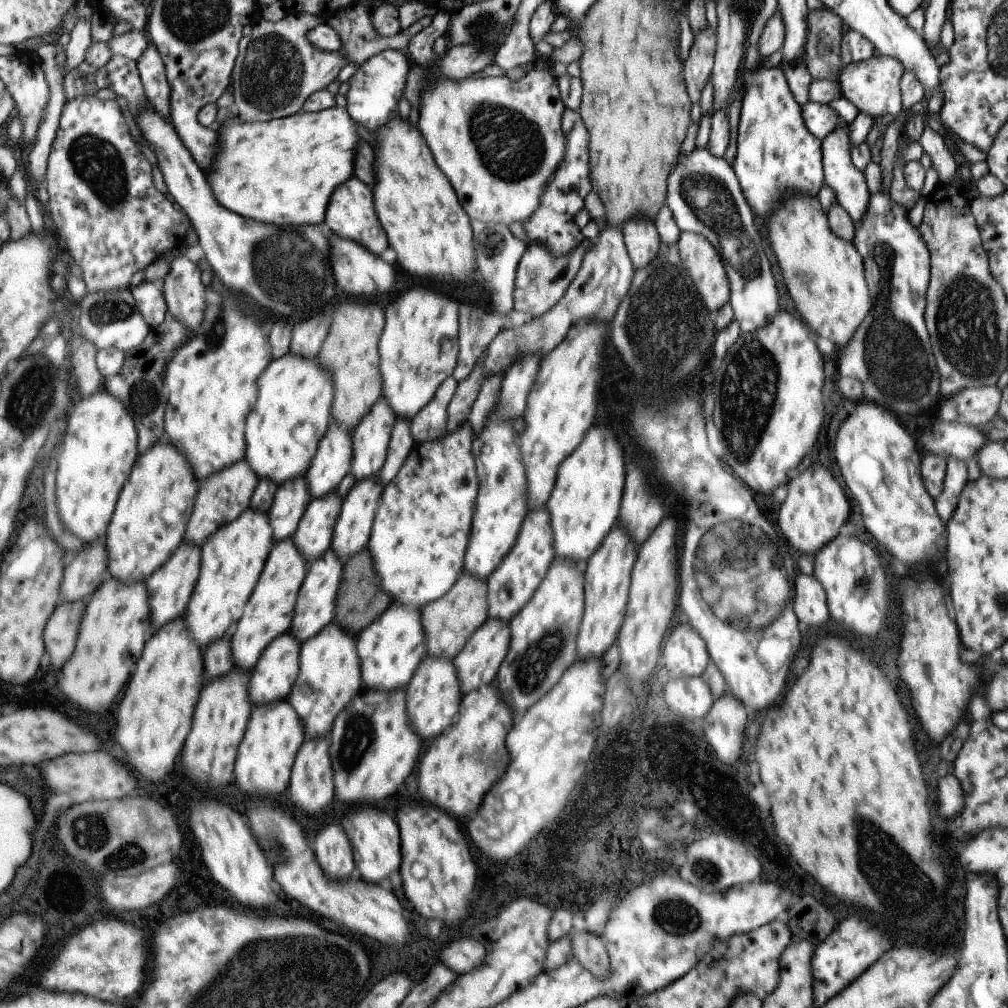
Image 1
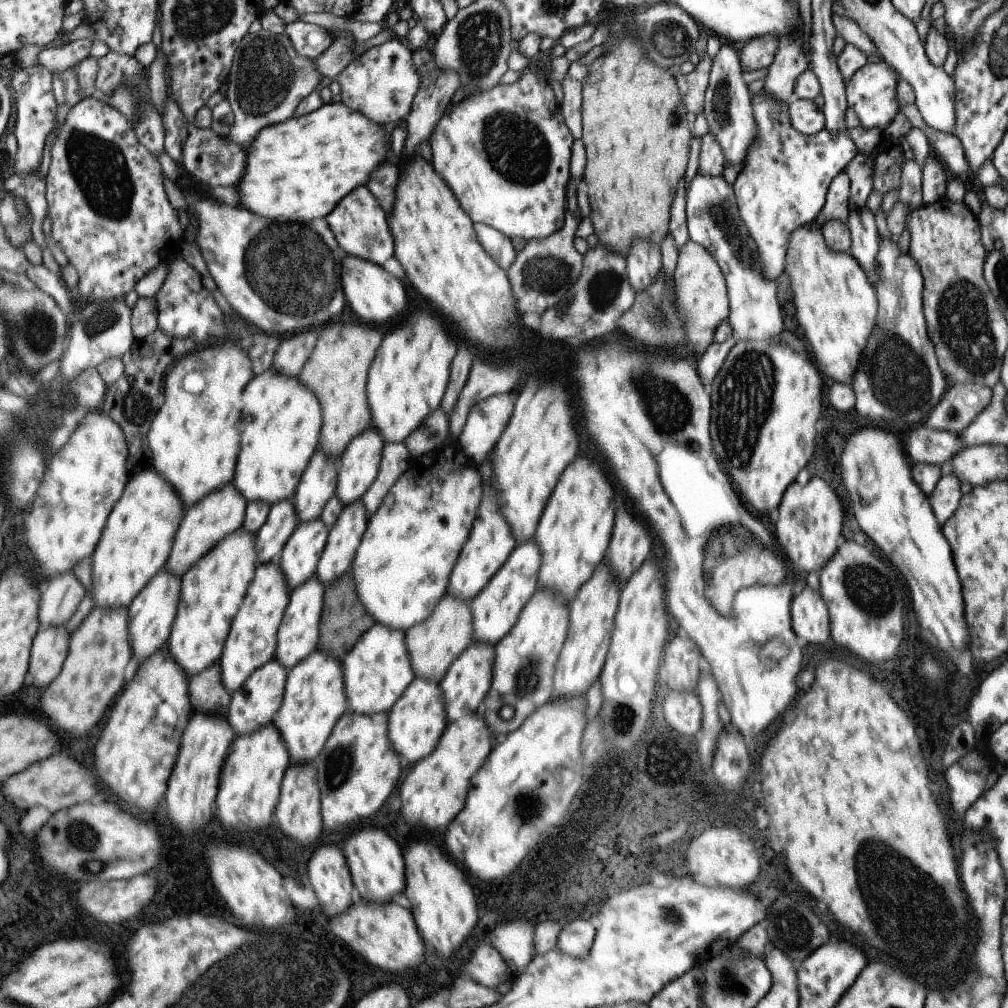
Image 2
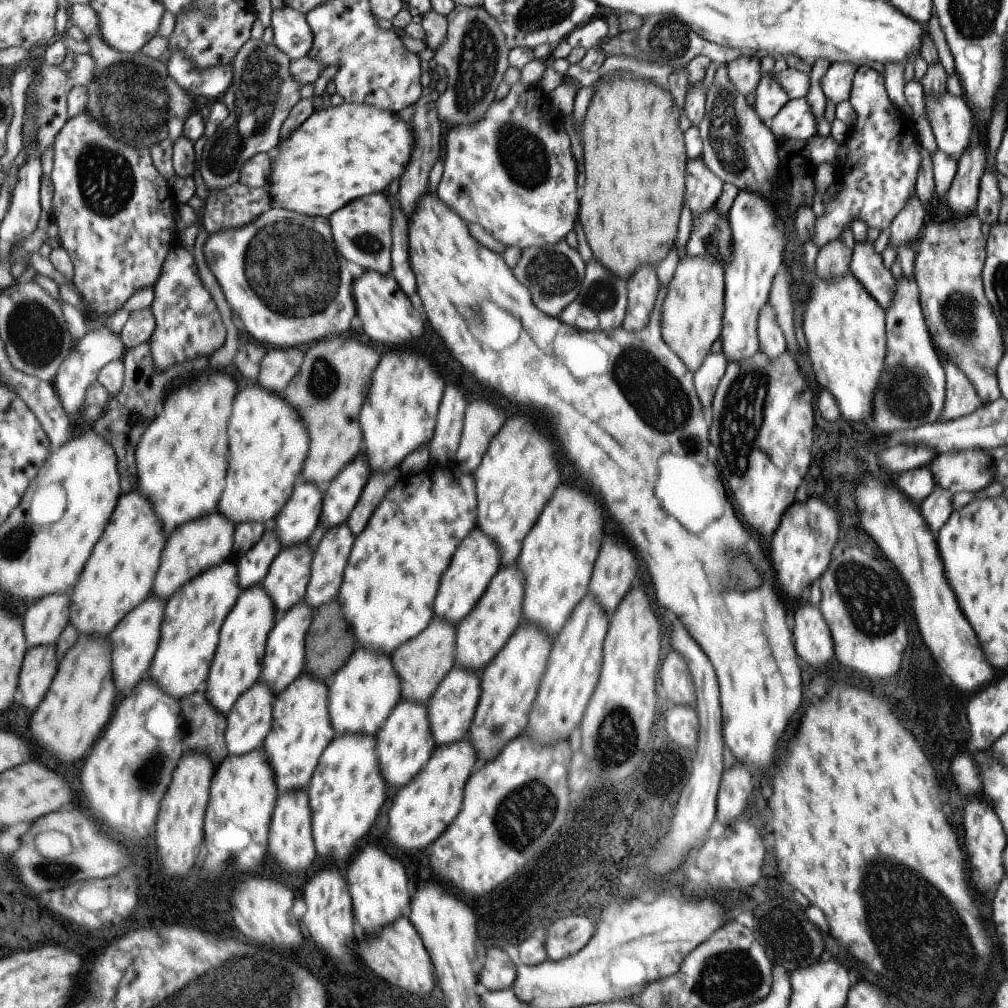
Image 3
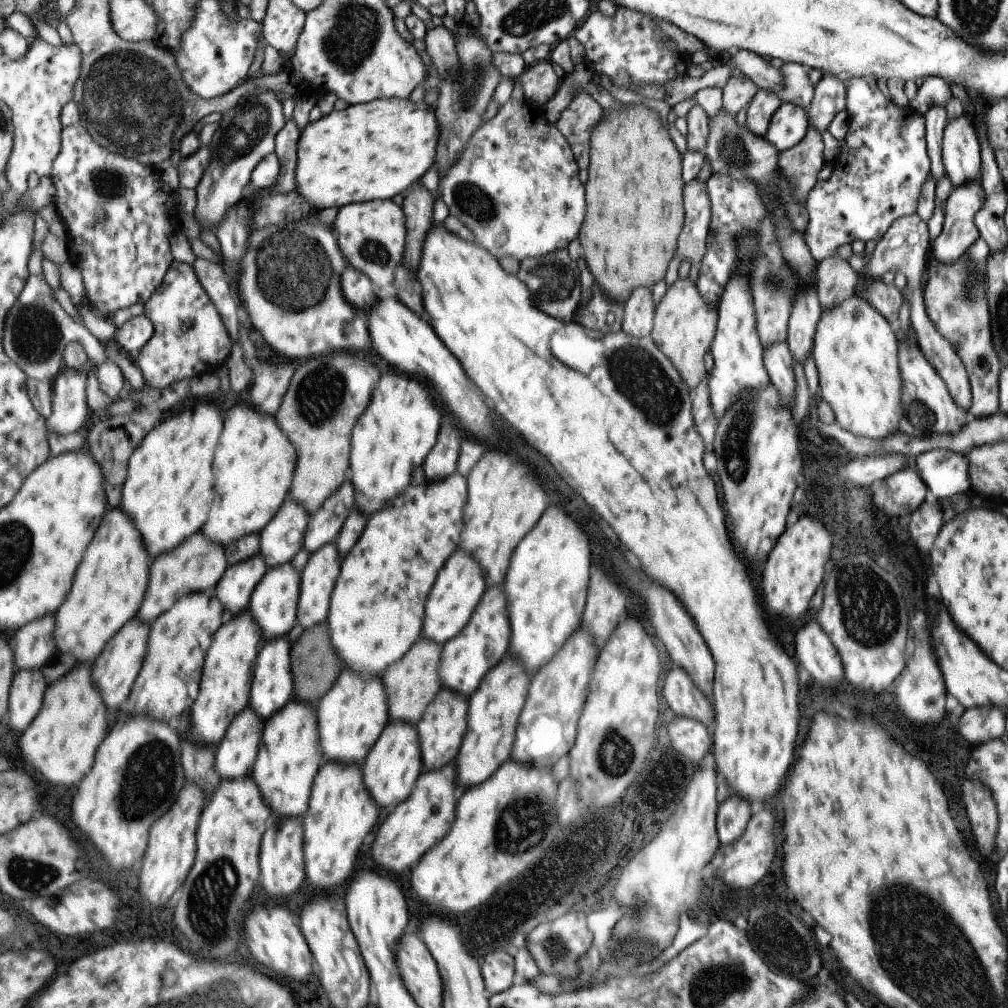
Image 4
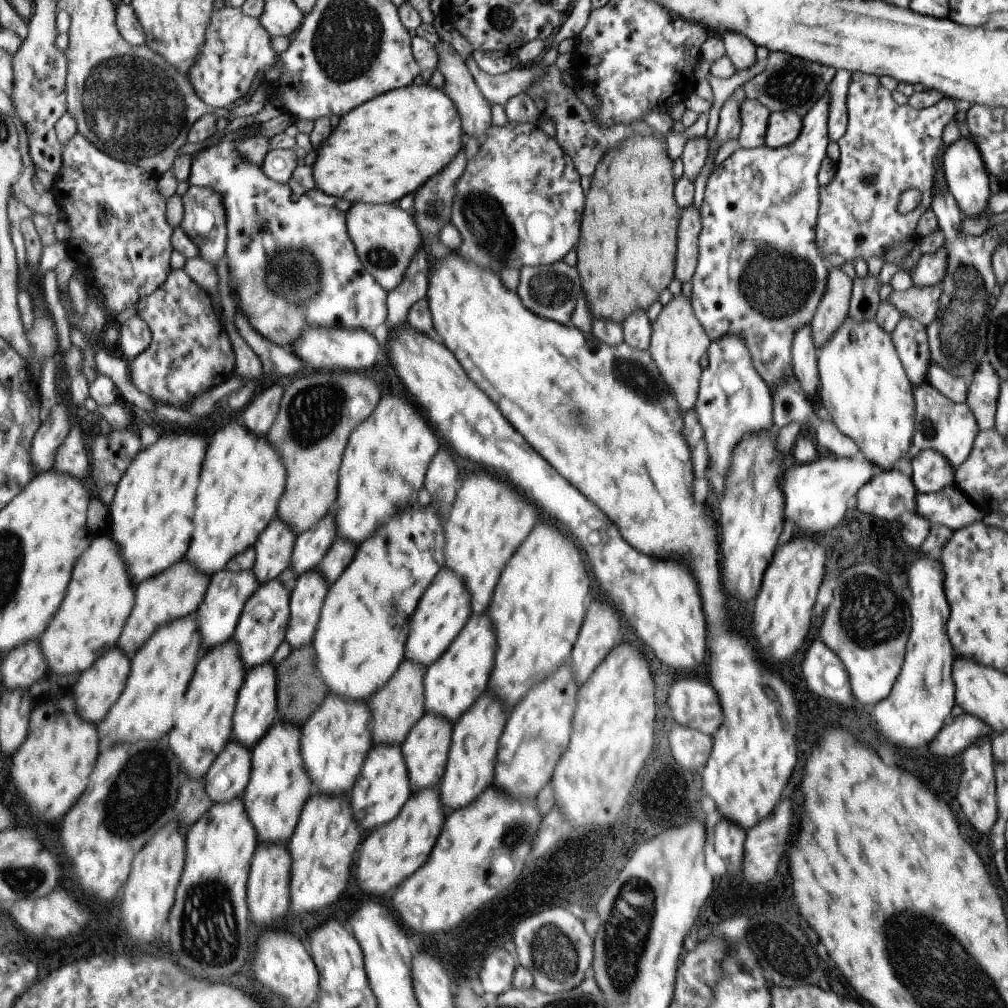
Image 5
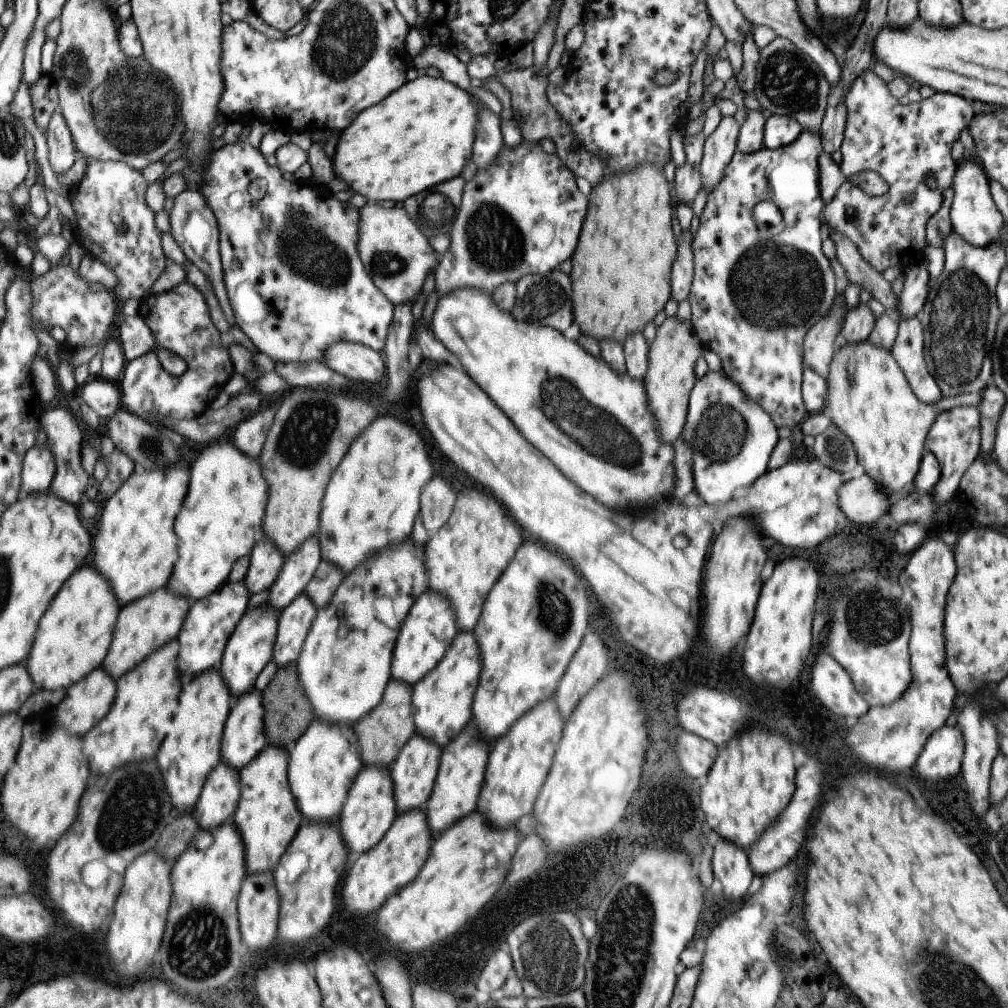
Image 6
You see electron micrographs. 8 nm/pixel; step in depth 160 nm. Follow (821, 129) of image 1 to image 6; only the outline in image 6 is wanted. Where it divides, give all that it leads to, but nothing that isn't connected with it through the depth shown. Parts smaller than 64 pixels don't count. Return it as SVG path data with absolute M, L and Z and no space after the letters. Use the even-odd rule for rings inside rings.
M769 115L765 118L762 146L776 149L793 142L802 131L796 120L783 115Z

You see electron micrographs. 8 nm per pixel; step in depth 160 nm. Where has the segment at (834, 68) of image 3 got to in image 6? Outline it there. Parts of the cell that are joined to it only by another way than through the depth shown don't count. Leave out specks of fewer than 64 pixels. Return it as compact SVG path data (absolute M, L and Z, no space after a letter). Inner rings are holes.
M803 129L793 142L776 149L768 149L762 146L759 150L749 154L743 154L736 150L731 160L724 166L716 185L713 185L712 189L706 194L707 201L698 216L699 225L695 233L692 234L691 246L692 255L694 256L694 273L690 284L690 291L687 295L691 311L691 326L694 328L694 332L699 337L704 348L717 354L724 373L739 385L743 394L758 402L759 406L762 406L762 409L767 411L767 414L771 417L777 429L780 426L786 426L789 431L797 424L799 425L807 414L800 395L803 337L807 330L811 328L811 325L816 323L829 310L836 297L839 286L833 276L831 267L829 267L829 260L825 258L821 250L823 236L825 234L824 225L821 220L824 204L819 196L818 187L817 159L821 151L823 150L820 137L816 132L807 129ZM761 201L769 201L779 209L783 226L778 234L770 234L768 226L756 226L752 210L754 205Z

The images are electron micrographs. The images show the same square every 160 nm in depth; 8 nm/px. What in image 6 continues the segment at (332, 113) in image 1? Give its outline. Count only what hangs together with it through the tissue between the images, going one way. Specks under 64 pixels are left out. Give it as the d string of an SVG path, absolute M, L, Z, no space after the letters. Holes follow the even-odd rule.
M426 74L370 106L341 132L333 155L336 177L370 203L403 202L464 171L474 155L478 104L463 87Z

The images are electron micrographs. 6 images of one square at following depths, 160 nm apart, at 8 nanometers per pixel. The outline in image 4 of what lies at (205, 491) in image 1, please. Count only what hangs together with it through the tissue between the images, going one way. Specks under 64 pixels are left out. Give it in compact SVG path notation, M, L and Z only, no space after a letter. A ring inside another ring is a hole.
M203 532L193 534L193 538L187 538L187 542L179 544L175 550L153 561L149 582L151 590L147 588L147 596L139 610L139 618L141 620L147 618L147 622L155 622L171 606L175 606L181 600L181 596L191 592L203 592L217 586L228 567L225 548L221 544L209 540Z

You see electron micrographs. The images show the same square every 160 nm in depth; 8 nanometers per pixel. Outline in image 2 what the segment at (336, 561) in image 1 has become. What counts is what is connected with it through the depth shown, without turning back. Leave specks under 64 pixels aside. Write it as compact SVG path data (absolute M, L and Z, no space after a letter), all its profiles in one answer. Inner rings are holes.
M315 573L309 581L298 586L290 594L290 605L278 632L278 649L275 658L279 659L288 670L294 669L315 649L321 647L322 614L325 610L327 586Z

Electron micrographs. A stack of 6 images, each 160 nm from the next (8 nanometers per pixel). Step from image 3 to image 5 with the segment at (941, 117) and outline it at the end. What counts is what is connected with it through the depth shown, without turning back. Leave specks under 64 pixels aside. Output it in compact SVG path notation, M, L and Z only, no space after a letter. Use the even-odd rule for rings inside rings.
M958 137L955 142L943 148L939 163L942 166L946 187L955 199L962 216L967 218L980 217L986 211L986 200L990 190L988 187L989 174L983 166L976 144L969 138Z

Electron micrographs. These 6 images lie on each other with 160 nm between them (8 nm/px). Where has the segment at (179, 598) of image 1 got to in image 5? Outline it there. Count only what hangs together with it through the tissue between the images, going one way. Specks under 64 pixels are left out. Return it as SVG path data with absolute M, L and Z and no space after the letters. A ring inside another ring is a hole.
M119 646L105 653L89 670L81 674L79 682L75 685L73 698L79 698L79 710L83 710L83 718L91 718L91 722L101 722L107 718L109 710L114 708L115 702L122 697L127 686L127 678L131 674L131 654L123 652Z

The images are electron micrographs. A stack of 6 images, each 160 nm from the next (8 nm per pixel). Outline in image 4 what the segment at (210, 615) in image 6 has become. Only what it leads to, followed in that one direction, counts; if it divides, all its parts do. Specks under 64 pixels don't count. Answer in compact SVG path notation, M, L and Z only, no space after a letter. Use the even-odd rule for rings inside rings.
M261 553L227 568L217 586L219 600L225 604L226 619L248 611L253 592L267 572L267 562Z

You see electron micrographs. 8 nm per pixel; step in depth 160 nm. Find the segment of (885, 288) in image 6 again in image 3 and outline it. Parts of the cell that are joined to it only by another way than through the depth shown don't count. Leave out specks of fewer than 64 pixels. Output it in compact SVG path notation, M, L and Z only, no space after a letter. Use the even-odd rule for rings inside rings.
M971 213L965 217L950 218L945 222L922 225L909 246L914 253L912 276L918 287L918 300L925 327L934 348L945 356L971 382L983 404L1000 398L996 382L996 367L1005 352L999 324L982 288L981 272L985 259L986 239L981 234L980 221Z

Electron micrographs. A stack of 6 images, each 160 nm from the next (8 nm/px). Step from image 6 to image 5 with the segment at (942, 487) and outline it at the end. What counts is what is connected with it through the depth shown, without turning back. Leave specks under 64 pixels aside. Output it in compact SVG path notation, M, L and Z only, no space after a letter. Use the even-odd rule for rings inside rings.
M923 381L912 387L914 402L913 434L909 454L917 454L923 449L939 451L951 464L954 470L971 450L978 426L973 413L966 403L956 403L941 394L935 387Z

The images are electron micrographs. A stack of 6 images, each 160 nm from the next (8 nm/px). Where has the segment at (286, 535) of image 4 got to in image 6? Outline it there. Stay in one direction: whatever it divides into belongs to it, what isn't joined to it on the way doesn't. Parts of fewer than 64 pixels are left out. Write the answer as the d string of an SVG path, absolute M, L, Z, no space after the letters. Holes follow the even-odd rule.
M261 535L250 555L250 569L245 580L250 592L269 590L277 582L286 564L284 552L273 539Z

